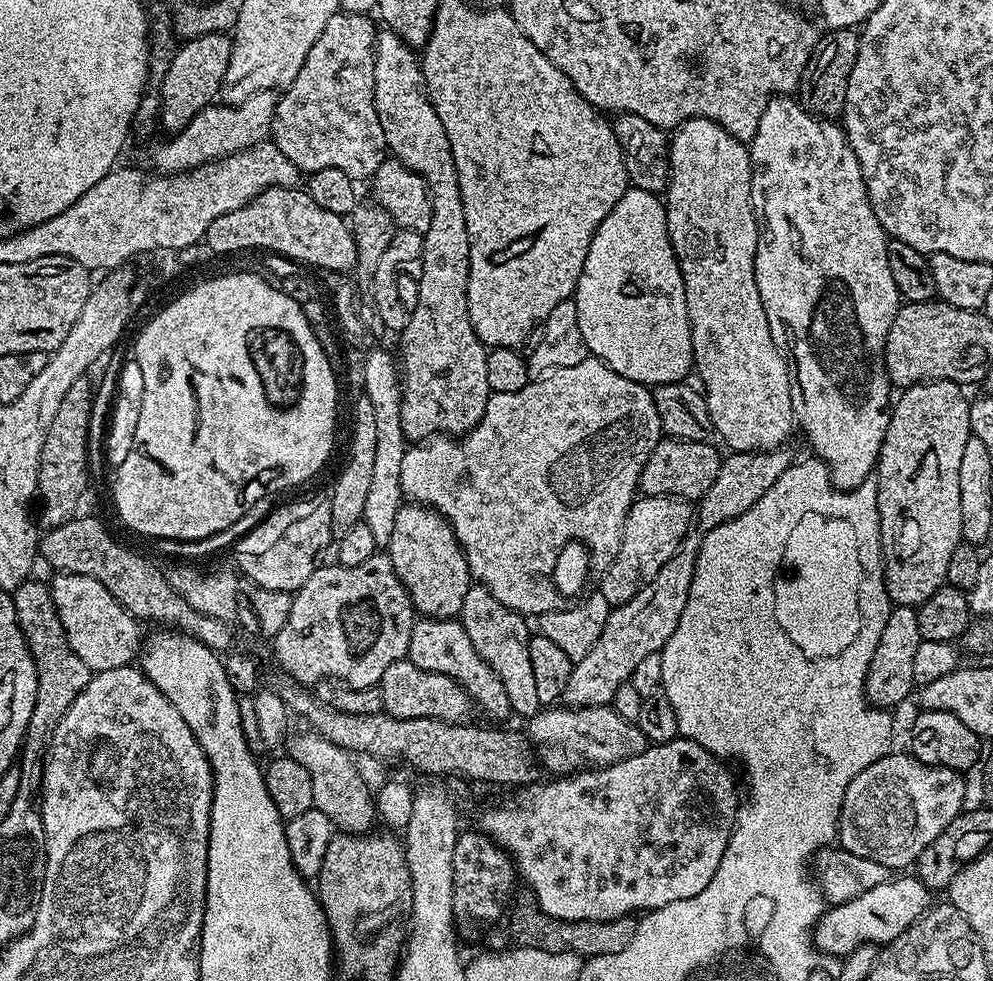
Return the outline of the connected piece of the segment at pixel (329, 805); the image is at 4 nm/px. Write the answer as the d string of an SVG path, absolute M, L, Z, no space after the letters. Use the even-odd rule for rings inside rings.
M315 730L307 731L298 733L289 742L286 752L294 762L298 762L298 766L306 769L306 774L310 774L310 786L314 790L312 806L322 810L322 814L326 814L341 833L367 834L373 831L372 818L374 820L376 816L374 796L371 791L368 793L368 784L359 766L352 761L355 760L353 753L328 741Z

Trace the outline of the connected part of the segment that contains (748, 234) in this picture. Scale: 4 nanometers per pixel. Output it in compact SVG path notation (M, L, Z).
M695 116L682 122L674 129L668 145L668 186L666 189L666 207L668 210L668 233L672 239L672 249L676 255L678 266L682 270L682 282L686 290L686 310L690 318L692 331L692 362L695 375L700 375L699 383L708 409L715 435L721 436L732 452L768 452L771 448L787 445L788 435L794 432L794 417L792 414L792 399L790 398L790 374L788 362L778 350L774 338L770 334L770 322L766 322L766 310L762 310L762 298L758 294L758 282L754 270L756 247L760 237L760 226L756 218L756 211L752 208L752 154L745 141L734 138L722 126L718 126L705 116Z

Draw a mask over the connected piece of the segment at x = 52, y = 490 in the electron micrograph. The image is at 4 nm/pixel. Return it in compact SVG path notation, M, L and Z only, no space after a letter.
M87 379L76 380L66 390L66 398L62 398L58 414L54 414L54 422L46 430L46 442L42 442L36 486L38 500L44 503L39 524L44 530L73 519L81 511L80 499L88 488L88 431L92 428L92 388L88 383Z

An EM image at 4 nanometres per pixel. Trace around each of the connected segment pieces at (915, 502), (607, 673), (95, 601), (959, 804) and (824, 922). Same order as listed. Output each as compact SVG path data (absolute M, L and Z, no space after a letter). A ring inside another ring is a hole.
M926 380L922 384L915 384L903 389L895 397L890 408L886 438L882 438L882 450L876 460L874 479L878 494L878 510L880 511L880 551L884 558L884 581L888 598L896 606L922 605L926 602L926 598L930 598L930 594L934 594L934 590L944 587L948 579L946 570L950 566L950 558L962 542L962 493L958 487L958 470L962 463L962 453L965 450L966 442L973 435L970 430L970 400L969 397L964 397L964 392L965 389L961 385L949 380Z
M689 531L688 536L680 544L680 551L654 574L654 582L650 582L630 602L615 605L606 618L606 626L594 642L590 654L586 658L575 661L570 674L570 682L566 682L563 703L570 708L603 708L611 705L614 694L620 684L629 683L642 658L660 652L666 646L670 634L678 627L678 618L682 618L682 610L686 610L686 602L690 594L690 582L694 582L694 566L700 549L701 533Z
M61 572L53 577L50 587L54 606L58 610L62 630L66 630L70 650L74 650L74 654L78 654L93 673L129 667L142 652L141 621L131 616L112 597L110 590L102 586L102 582L73 572Z
M889 751L888 755L878 758L858 778L846 786L846 794L840 807L840 823L838 825L838 844L845 852L858 854L858 858L870 858L870 862L882 862L889 870L908 870L916 860L954 822L954 818L965 811L964 779L965 777L952 768L933 768L907 751Z
M896 874L882 886L874 886L874 890L866 890L866 894L858 894L858 898L850 898L841 904L832 904L820 916L812 929L812 942L817 953L843 958L849 956L858 946L875 944L883 946L894 942L898 934L907 930L918 917L923 916L933 903L933 893L919 876L915 874Z

